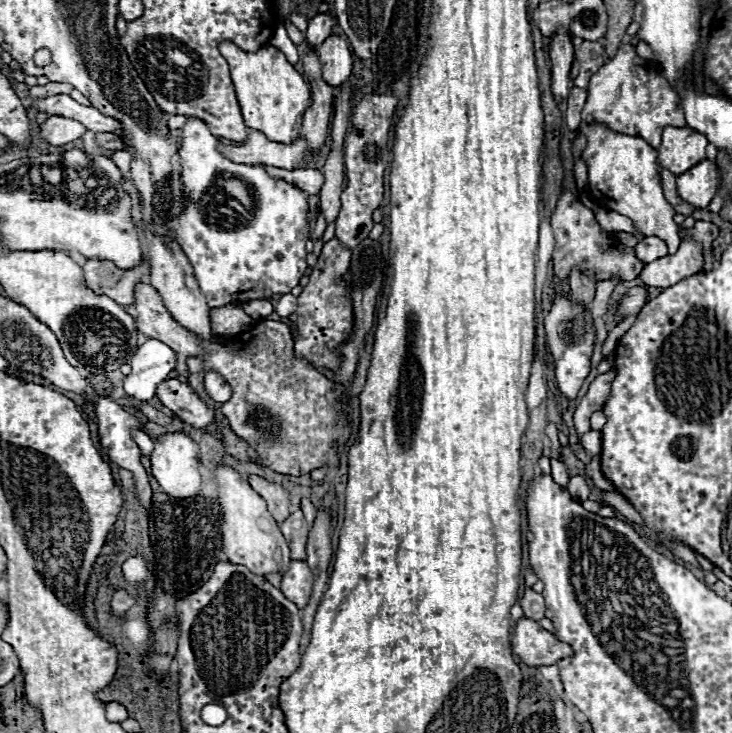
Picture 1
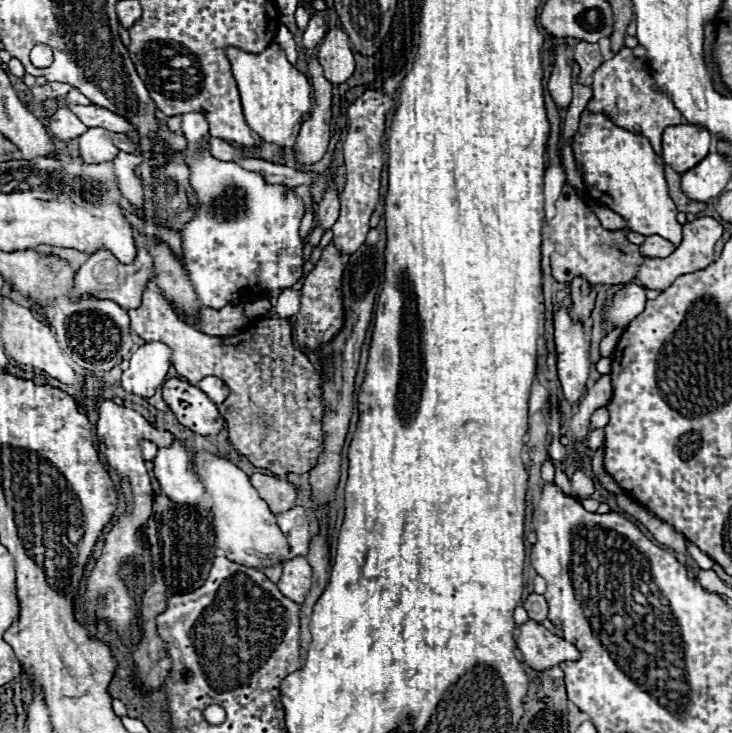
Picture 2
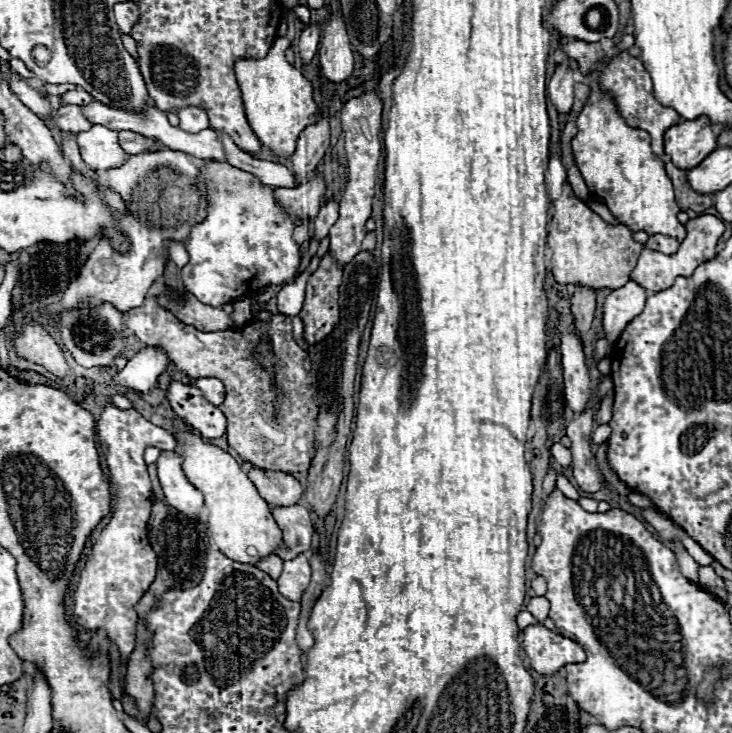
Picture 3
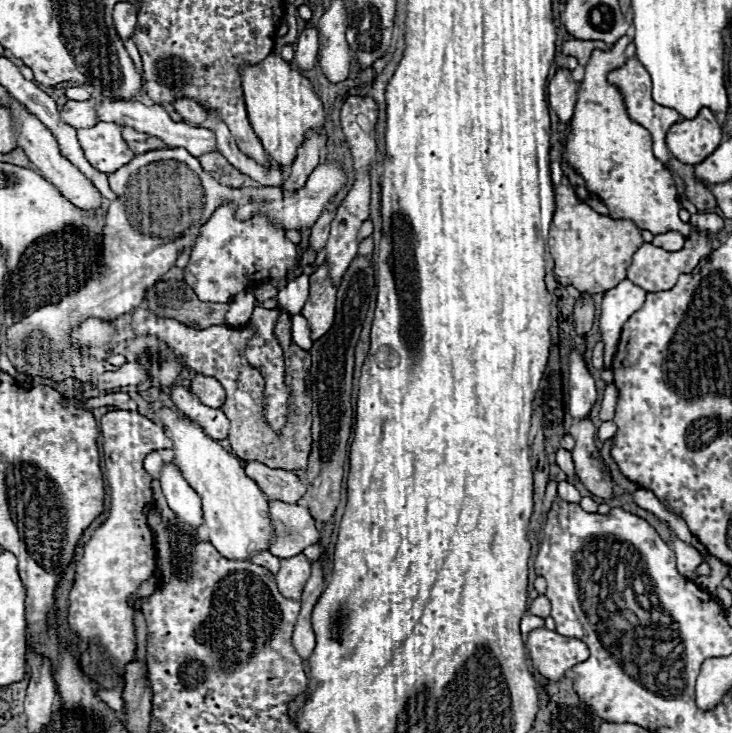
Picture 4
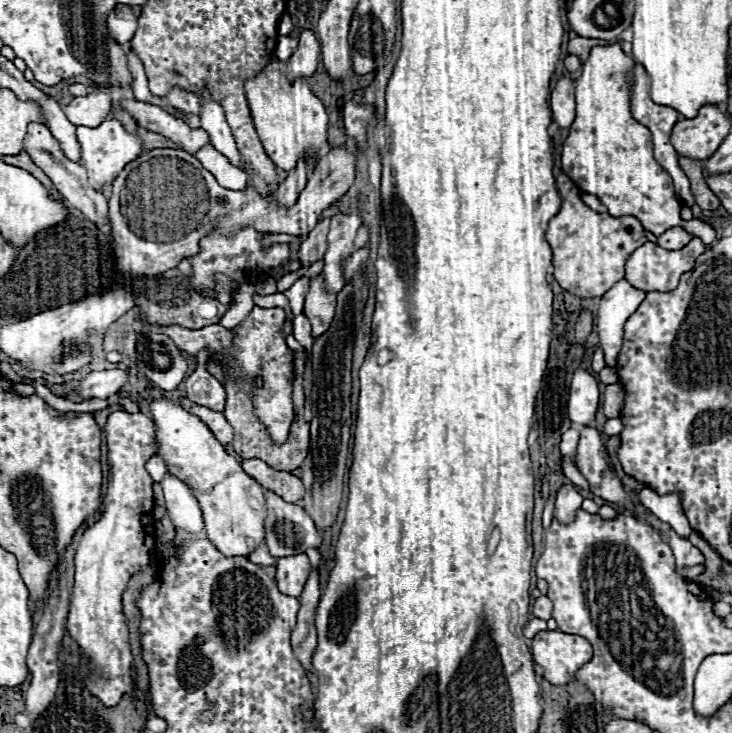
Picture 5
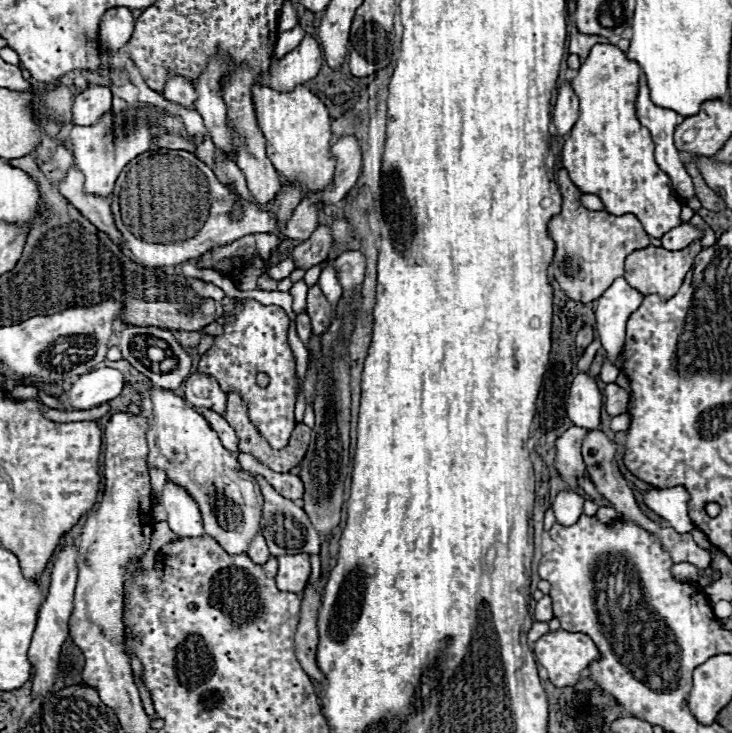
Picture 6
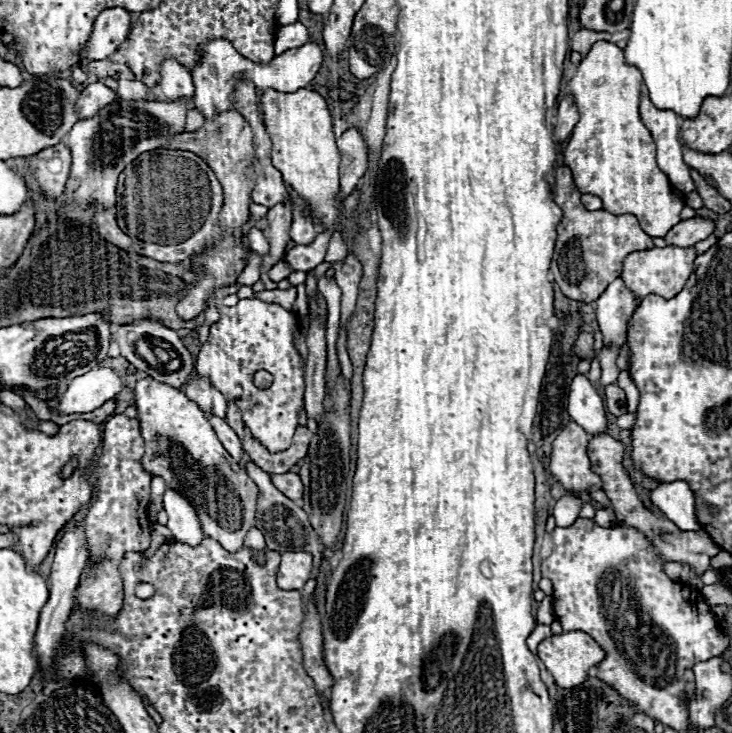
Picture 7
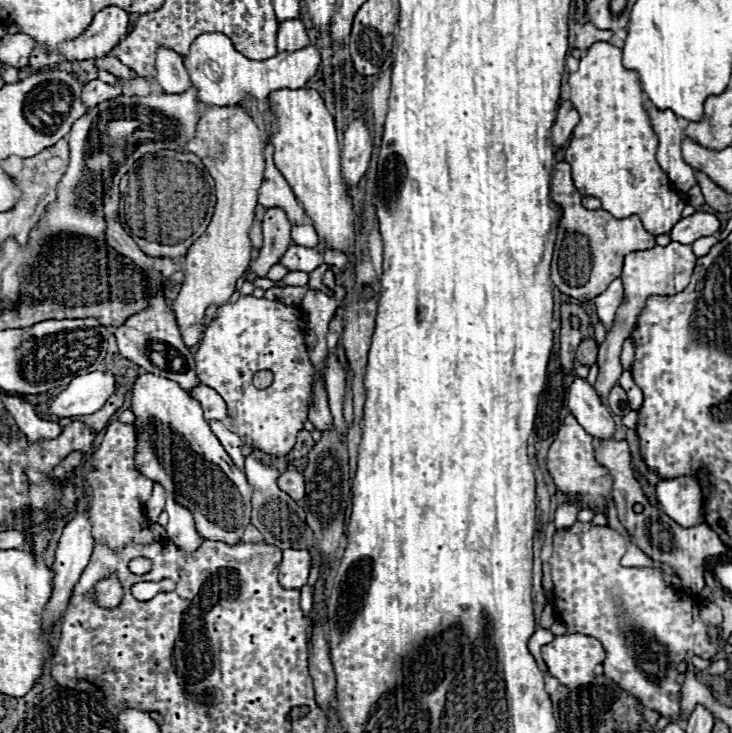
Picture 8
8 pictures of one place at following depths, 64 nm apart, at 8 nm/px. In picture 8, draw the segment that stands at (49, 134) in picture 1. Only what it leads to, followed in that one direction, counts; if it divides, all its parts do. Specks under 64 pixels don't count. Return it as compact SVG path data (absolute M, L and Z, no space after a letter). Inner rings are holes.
M92 80L84 86L84 92L82 92L82 102L86 108L94 108L106 100L112 100L116 96L122 94L122 88L120 86L112 86L112 84L106 84L102 80Z

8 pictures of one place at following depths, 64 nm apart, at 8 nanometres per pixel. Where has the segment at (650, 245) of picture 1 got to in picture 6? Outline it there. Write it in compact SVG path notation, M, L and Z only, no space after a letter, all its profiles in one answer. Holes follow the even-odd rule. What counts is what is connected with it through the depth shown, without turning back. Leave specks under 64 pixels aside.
M682 222L680 226L666 232L660 240L662 240L664 248L678 250L678 248L686 248L686 244L692 244L694 240L702 240L702 236L704 236L704 232L700 228L692 226L690 222Z

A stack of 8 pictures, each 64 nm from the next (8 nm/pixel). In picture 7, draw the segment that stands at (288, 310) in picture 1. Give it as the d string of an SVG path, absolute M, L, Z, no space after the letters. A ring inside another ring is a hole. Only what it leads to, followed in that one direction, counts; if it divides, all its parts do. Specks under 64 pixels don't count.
M304 284L297 286L298 296L296 299L296 304L294 304L294 309L300 316L306 316L308 314L308 300L306 296L306 288Z

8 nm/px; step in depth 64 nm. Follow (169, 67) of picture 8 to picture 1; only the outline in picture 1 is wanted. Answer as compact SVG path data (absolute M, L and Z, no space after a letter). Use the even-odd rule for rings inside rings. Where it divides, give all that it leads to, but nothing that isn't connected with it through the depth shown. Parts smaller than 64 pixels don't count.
M190 116L182 126L182 144L180 144L180 160L182 160L182 180L184 180L184 214L172 222L172 228L178 232L178 244L182 246L186 258L194 268L194 276L198 286L206 298L210 308L222 308L226 304L242 304L250 300L268 300L272 294L286 294L294 286L298 286L300 278L306 270L306 240L310 226L306 224L308 200L302 196L298 188L284 180L276 180L268 176L258 166L234 164L226 160L216 150L218 140L210 134L204 120ZM226 180L240 180L250 188L252 208L244 214L244 208L228 196L222 188Z

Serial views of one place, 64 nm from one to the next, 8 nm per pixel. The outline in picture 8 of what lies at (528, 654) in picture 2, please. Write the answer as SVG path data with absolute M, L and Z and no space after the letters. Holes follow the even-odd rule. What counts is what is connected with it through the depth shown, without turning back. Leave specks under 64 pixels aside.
M564 634L542 646L542 658L554 678L568 688L578 688L578 684L590 684L594 680L594 670L604 660L604 648L596 638Z

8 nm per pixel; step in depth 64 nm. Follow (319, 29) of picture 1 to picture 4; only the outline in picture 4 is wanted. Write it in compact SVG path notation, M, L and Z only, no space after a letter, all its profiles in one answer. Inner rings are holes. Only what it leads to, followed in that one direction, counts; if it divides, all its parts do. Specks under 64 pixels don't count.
M308 28L298 36L296 54L290 62L294 70L312 70L318 60L318 30Z

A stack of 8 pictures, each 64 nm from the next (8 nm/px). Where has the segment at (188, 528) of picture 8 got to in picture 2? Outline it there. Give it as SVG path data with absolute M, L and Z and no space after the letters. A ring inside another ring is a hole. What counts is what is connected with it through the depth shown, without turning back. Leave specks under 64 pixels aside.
M180 440L168 448L158 448L154 458L154 474L164 494L182 506L198 506L204 488L190 468L190 456Z

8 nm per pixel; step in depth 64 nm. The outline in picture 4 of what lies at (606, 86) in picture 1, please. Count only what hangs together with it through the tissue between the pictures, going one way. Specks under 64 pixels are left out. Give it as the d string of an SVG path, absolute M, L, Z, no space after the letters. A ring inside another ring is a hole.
M630 58L622 68L618 70L612 70L608 74L608 82L616 84L622 94L624 94L624 102L626 102L626 110L628 110L628 116L636 122L636 124L642 124L644 128L650 130L652 134L652 142L654 142L654 156L662 162L662 164L670 164L670 150L666 146L666 132L670 130L672 124L680 122L682 116L678 116L678 112L674 112L672 108L662 108L660 104L654 104L652 100L652 84L650 84L650 74L644 70L644 66L636 60L636 58Z

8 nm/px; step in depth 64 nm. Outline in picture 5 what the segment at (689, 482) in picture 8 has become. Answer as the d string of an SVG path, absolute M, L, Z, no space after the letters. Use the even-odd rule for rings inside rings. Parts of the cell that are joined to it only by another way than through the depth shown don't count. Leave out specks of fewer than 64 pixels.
M650 488L640 490L640 502L652 512L656 514L662 522L668 522L672 526L672 530L679 536L688 538L692 532L686 514L682 510L682 496L676 492L670 494L656 494Z

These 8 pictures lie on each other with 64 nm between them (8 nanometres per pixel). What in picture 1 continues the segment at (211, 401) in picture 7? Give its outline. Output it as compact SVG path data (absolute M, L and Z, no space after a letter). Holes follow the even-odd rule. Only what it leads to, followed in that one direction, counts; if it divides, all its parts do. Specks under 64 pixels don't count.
M208 372L208 374L204 376L204 390L206 390L206 394L208 394L214 402L218 402L218 404L226 402L226 400L230 398L230 394L232 394L230 386L226 384L226 380L224 380L220 374L216 374L216 372Z

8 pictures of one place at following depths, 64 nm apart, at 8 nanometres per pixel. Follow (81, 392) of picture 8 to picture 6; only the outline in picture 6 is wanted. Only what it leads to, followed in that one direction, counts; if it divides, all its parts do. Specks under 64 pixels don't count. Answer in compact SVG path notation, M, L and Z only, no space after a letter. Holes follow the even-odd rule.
M100 368L82 374L68 392L66 410L90 410L110 402L122 392L122 372L116 368Z

